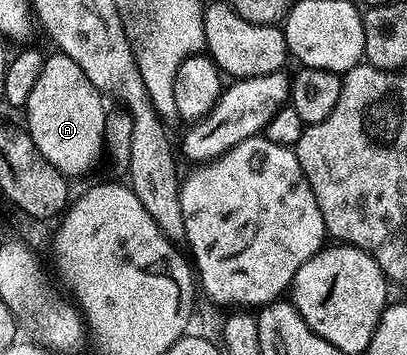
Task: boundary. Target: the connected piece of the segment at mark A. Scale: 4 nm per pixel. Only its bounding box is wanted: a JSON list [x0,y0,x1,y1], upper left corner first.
[25,53,108,177]

